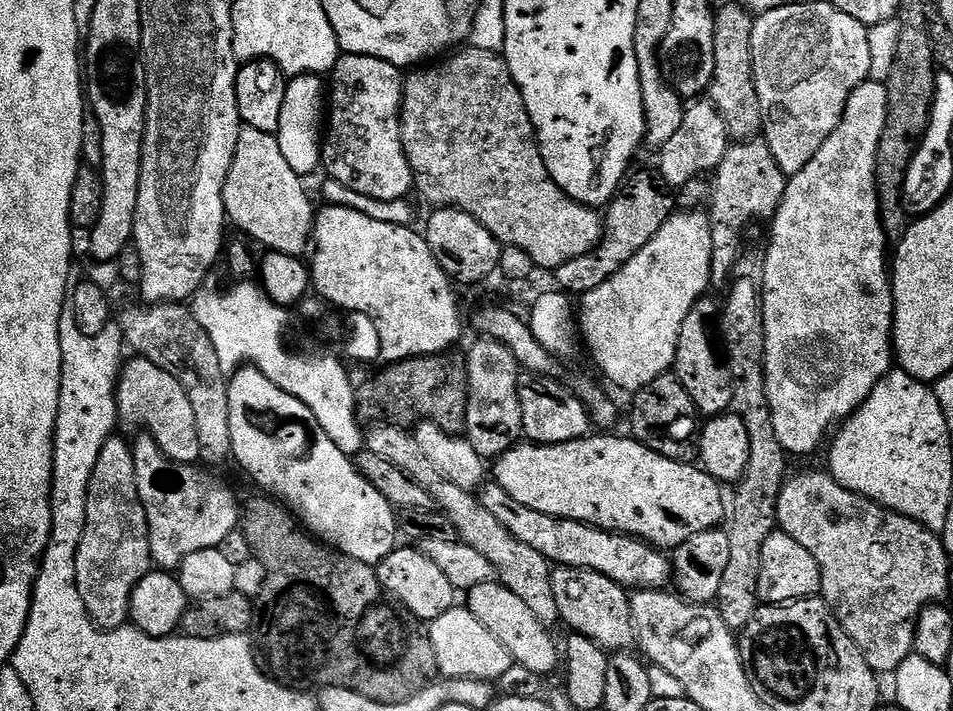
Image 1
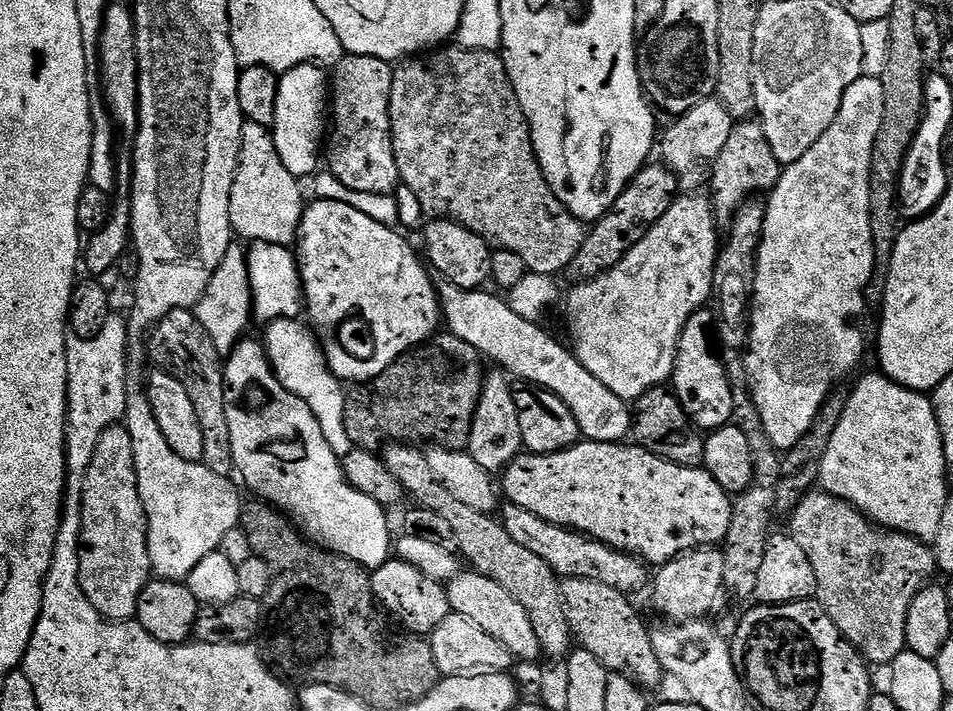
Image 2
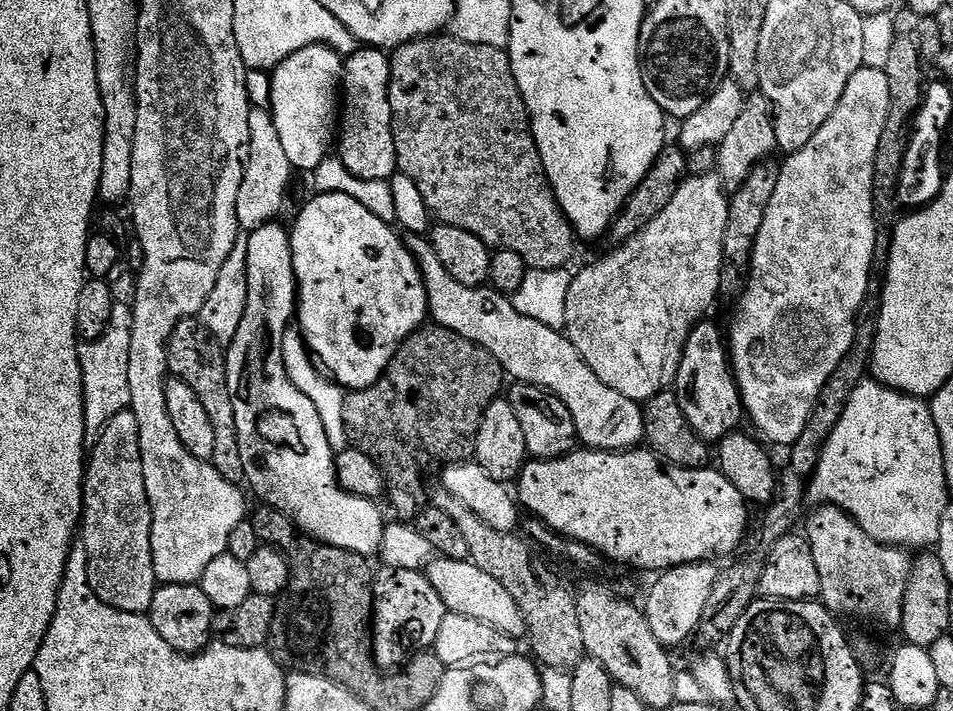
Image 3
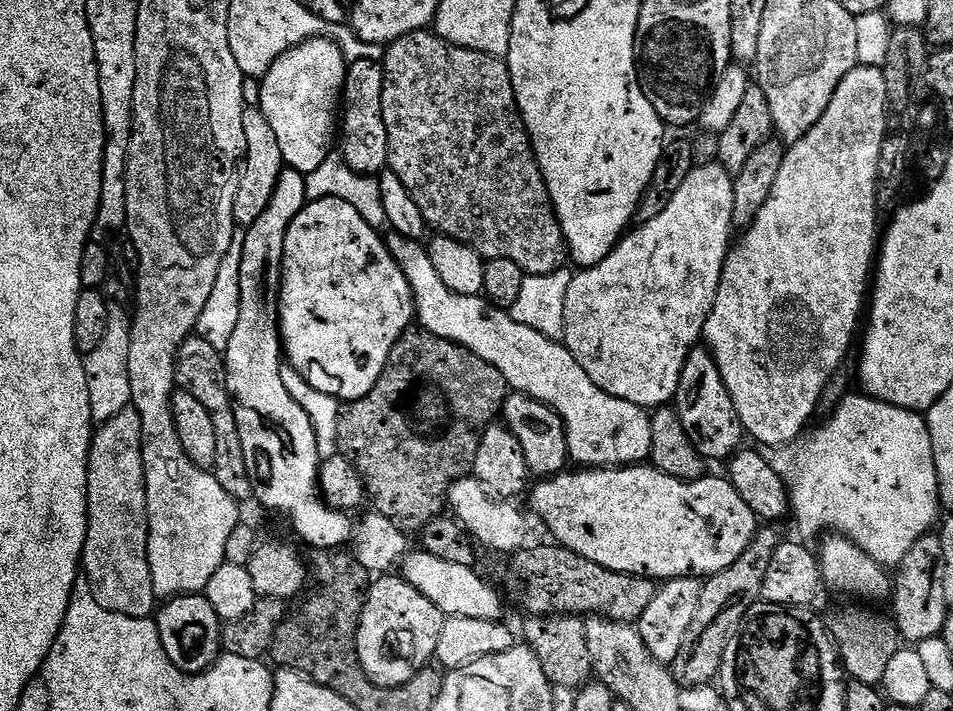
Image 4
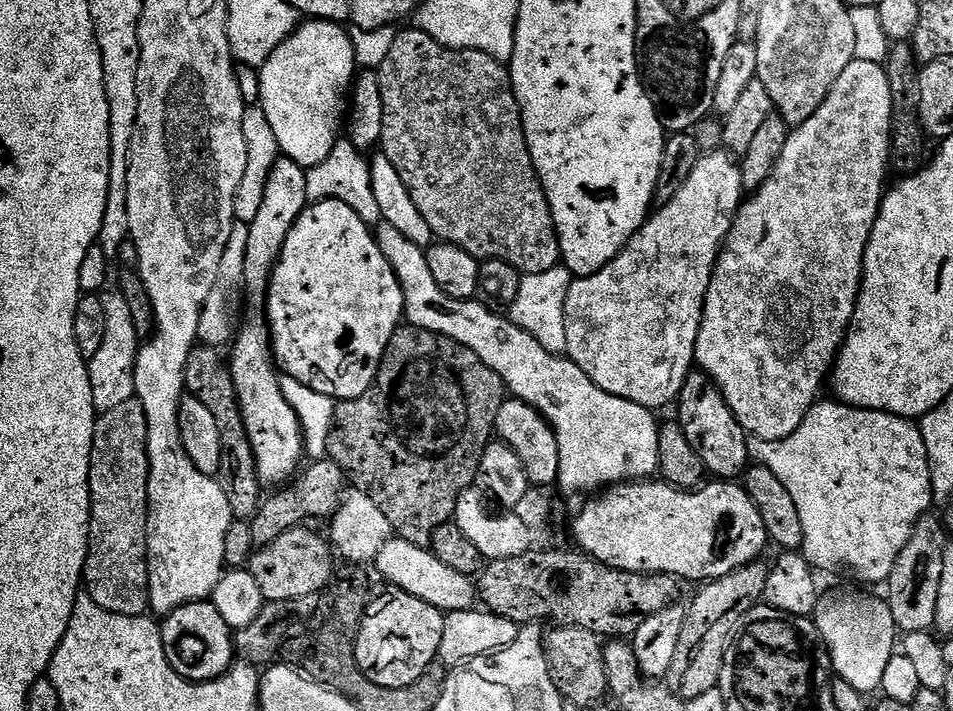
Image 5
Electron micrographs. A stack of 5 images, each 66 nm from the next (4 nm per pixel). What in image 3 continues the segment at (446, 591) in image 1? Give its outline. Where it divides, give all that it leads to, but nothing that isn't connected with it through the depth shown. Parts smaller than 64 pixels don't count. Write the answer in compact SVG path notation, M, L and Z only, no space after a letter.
M393 571L371 585L370 655L377 668L399 670L413 654L431 649L446 615L432 585L417 572Z

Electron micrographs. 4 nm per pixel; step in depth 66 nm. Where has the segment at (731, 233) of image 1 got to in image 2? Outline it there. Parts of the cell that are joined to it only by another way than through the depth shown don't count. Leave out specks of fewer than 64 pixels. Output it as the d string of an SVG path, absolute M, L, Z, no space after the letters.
M749 118L733 127L730 138L726 138L726 146L722 146L722 154L716 156L712 168L710 199L720 222L731 221L747 200L775 188L782 171L782 166L774 158L774 150L770 148L766 130L756 118Z

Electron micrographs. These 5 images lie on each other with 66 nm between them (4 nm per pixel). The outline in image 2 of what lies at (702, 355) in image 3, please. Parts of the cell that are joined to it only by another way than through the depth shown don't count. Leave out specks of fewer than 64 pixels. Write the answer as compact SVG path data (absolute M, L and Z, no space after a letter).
M708 311L695 312L686 322L678 342L676 365L670 381L682 410L686 410L692 423L704 434L725 428L733 423L736 415L736 399L732 393L734 384L728 381L728 372L720 361L721 353L718 351L718 316L715 311Z

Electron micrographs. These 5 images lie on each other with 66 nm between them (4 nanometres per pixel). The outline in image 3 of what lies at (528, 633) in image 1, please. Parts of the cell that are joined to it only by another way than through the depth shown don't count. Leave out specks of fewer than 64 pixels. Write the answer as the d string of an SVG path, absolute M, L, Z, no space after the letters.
M437 559L427 569L426 579L432 585L432 591L443 602L451 615L465 616L474 622L490 626L501 637L525 635L524 619L510 594L490 574L478 570L478 566L468 560Z

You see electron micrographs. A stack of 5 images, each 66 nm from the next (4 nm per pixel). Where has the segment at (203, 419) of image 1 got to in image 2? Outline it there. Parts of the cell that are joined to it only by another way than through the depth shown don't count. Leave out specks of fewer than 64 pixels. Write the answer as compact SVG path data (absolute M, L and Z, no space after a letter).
M179 308L172 312L165 320L160 321L150 333L150 339L146 344L146 352L156 363L156 366L165 360L167 371L172 373L182 386L186 386L186 394L190 394L190 402L194 402L194 410L198 414L198 422L202 426L204 438L204 458L202 463L214 474L231 477L234 472L234 454L230 446L230 426L226 426L226 398L224 397L224 360L221 349L214 342L210 342L210 331L202 326L200 319L196 317L195 311L187 308Z

